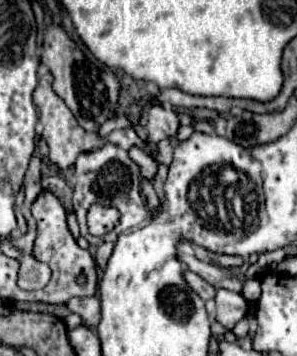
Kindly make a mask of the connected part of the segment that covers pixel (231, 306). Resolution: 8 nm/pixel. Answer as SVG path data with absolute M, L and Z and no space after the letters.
M216 290L216 308L218 308L216 320L226 330L232 330L236 322L246 318L248 314L248 302L244 300L244 296L230 290Z

